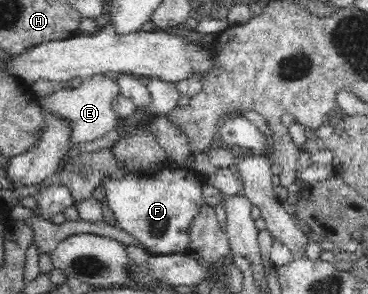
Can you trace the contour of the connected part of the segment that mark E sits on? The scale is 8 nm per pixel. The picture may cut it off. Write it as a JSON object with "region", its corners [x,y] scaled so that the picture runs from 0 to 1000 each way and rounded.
{"region":[[[261,255],[228,269],[212,299],[163,299],[125,323],[95,316],[92,330],[98,330],[103,364],[114,378],[114,435],[103,435],[92,449],[92,493],[87,500],[95,500],[117,466],[128,439],[122,395],[136,384],[190,425],[190,490],[185,490],[190,503],[185,510],[204,490],[217,490],[217,483],[250,483],[250,476],[277,469],[315,425],[318,388],[307,378],[304,333],[323,316],[315,265],[291,255]]]}

